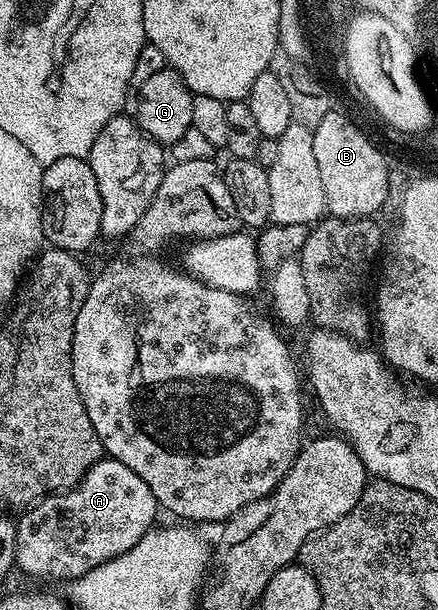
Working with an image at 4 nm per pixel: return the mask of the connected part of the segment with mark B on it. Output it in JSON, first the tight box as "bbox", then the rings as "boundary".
{"bbox":[312,108,392,218],"boundary":[[[332,108],[312,129],[314,159],[317,160],[321,183],[324,188],[326,213],[333,218],[369,218],[378,215],[378,210],[386,204],[391,194],[389,176],[392,171],[387,167],[387,158],[370,142],[368,135],[361,128],[353,128],[350,117],[346,113],[338,114],[338,109]]]}

